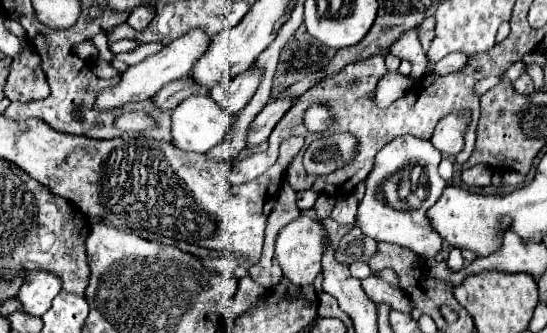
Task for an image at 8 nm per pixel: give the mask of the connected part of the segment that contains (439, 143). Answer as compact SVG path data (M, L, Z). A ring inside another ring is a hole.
M446 116L446 120L442 120L442 124L438 124L438 128L434 130L432 136L432 144L442 152L442 154L458 154L464 148L464 130L466 130L466 118L462 116Z

